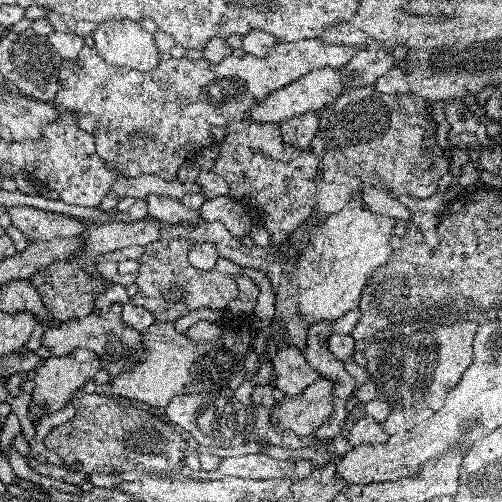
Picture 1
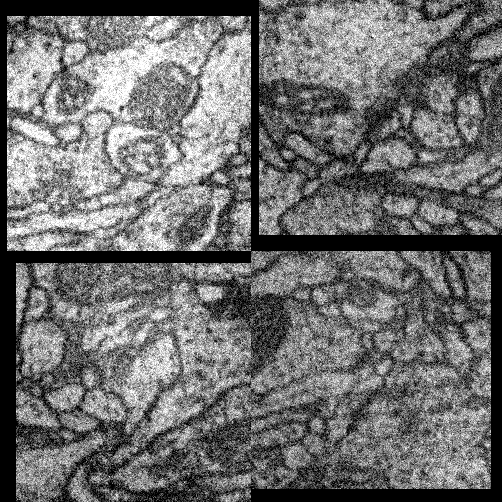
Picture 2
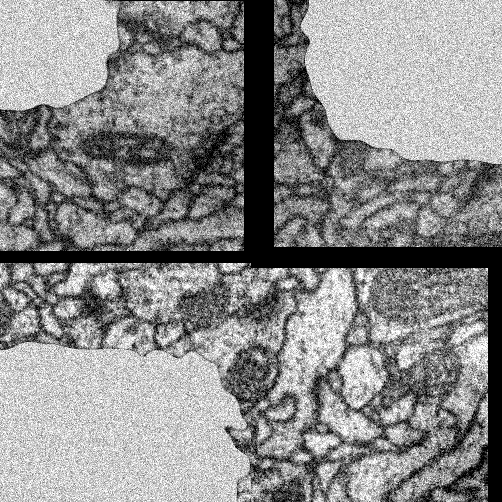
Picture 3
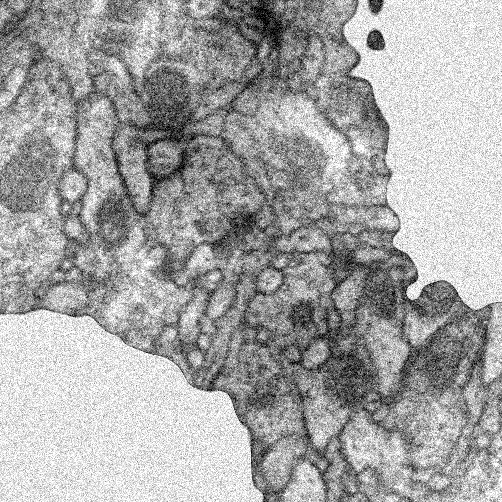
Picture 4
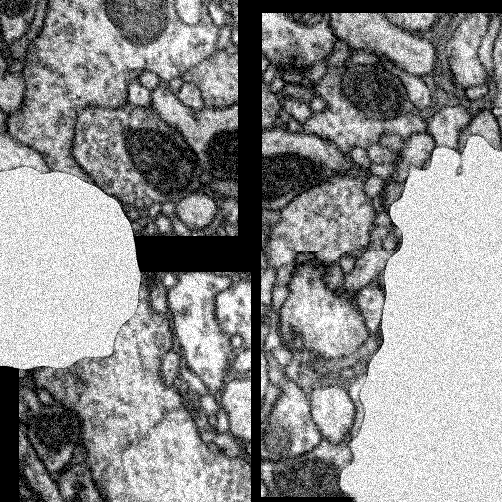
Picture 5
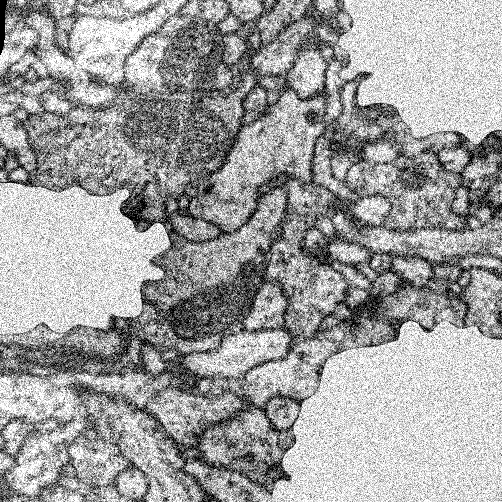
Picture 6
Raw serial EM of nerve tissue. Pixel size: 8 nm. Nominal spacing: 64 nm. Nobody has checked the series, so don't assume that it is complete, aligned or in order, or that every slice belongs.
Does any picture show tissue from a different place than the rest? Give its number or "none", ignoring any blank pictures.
5

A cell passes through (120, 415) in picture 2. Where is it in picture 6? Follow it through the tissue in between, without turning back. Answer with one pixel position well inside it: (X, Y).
(214, 9)

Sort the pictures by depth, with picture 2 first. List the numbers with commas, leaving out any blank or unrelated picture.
2, 3, 6, 1, 4

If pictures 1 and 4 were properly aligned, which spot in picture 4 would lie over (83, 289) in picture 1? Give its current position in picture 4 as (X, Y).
(278, 404)

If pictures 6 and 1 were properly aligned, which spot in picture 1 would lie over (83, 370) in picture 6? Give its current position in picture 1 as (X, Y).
(466, 48)

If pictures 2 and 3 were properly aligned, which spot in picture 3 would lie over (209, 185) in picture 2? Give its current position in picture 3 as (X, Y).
(298, 457)

